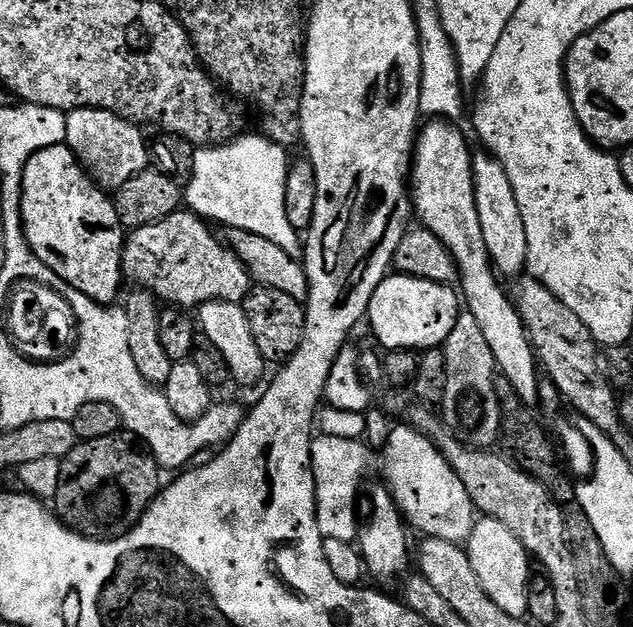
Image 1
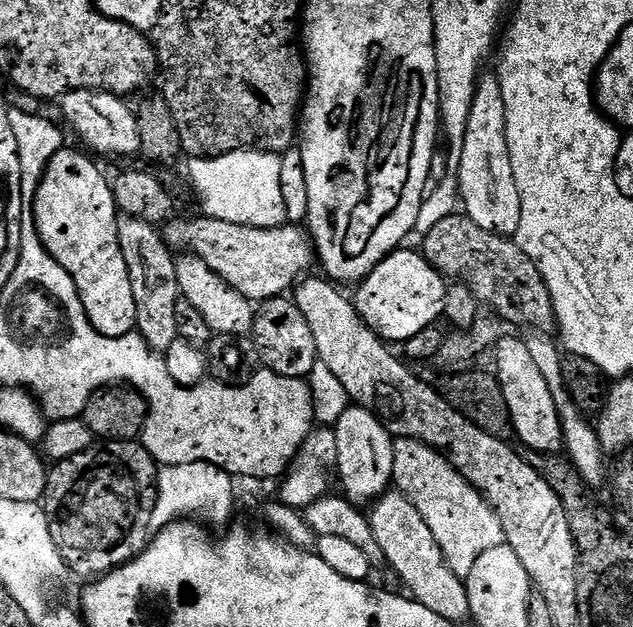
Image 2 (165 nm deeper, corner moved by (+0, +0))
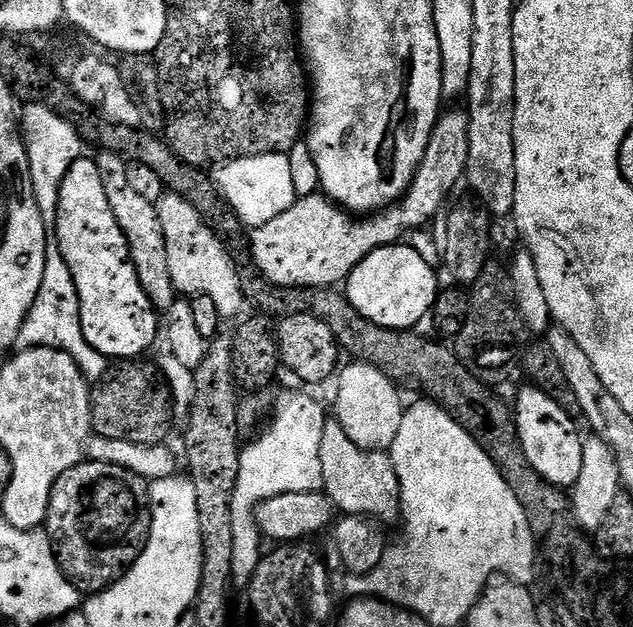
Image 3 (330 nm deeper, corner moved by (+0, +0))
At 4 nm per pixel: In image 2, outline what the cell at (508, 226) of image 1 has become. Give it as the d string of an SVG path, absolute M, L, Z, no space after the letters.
M481 75L477 82L473 105L470 106L469 121L466 124L465 146L462 147L462 164L459 176L463 211L482 230L490 230L499 236L515 237L518 222L522 218L522 202L518 198L518 186L514 182L514 166L510 166L510 150L506 142L506 102L502 100L502 86L499 75Z

